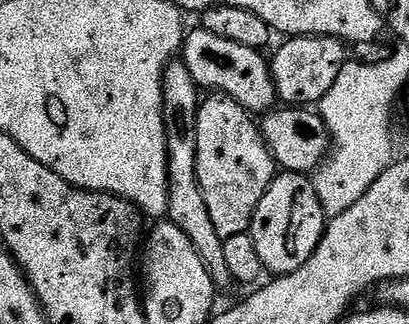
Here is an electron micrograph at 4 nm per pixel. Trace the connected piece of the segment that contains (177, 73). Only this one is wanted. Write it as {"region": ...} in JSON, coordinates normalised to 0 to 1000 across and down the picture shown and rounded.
{"region":[[[425,182],[413,191],[399,231],[399,367],[408,417],[408,466],[413,469],[413,654],[411,679],[421,682],[457,738],[467,738],[467,762],[496,799],[496,824],[516,849],[523,883],[533,895],[572,877],[565,833],[555,824],[555,799],[545,787],[545,738],[535,713],[526,713],[526,688],[516,688],[516,664],[506,664],[506,627],[496,627],[496,590],[482,562],[482,330],[487,278],[477,244],[467,244],[467,219],[457,219],[452,191]]]}

